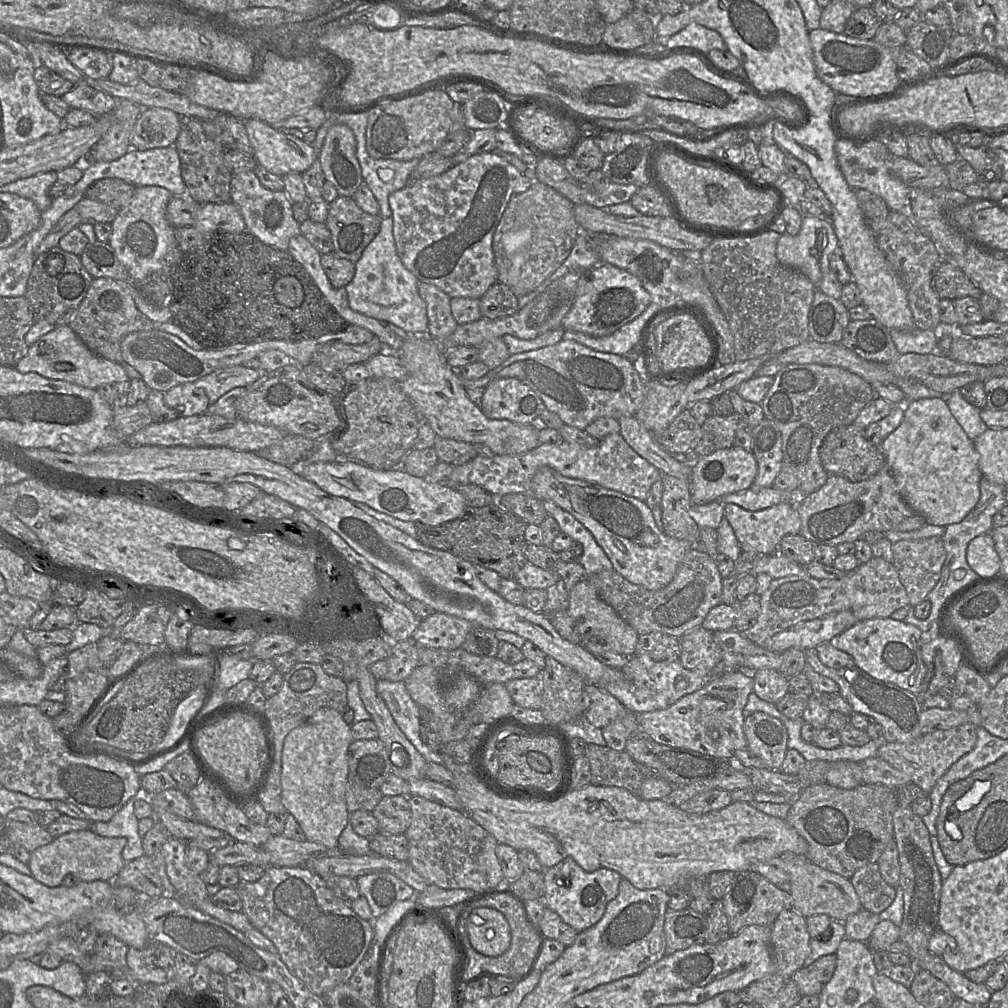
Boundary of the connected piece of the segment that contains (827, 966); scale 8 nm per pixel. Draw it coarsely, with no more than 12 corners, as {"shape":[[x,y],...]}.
{"shape":[[836,954],[791,978],[802,996],[819,995],[832,978]]}

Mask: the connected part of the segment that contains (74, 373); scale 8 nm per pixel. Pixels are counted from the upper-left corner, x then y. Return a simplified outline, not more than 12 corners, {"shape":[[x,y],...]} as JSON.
{"shape":[[69,325],[29,346],[14,368],[95,390],[129,380]]}

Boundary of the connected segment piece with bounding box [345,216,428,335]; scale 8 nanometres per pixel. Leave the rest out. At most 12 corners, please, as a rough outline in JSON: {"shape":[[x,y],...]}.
{"shape":[[393,217],[355,263],[352,310],[409,335],[428,333],[418,279]]}

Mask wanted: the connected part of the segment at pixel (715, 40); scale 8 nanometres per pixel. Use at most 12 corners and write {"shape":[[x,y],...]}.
{"shape":[[688,24],[664,43],[666,52],[681,48],[706,54],[727,50],[718,32]]}

